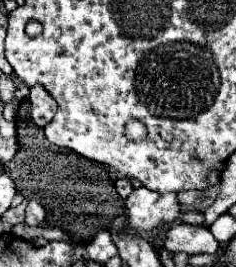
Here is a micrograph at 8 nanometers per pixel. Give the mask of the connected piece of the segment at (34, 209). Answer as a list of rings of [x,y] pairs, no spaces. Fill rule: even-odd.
[[[29,201],[27,211],[25,211],[25,223],[31,227],[37,227],[45,219],[45,209],[37,201]]]

